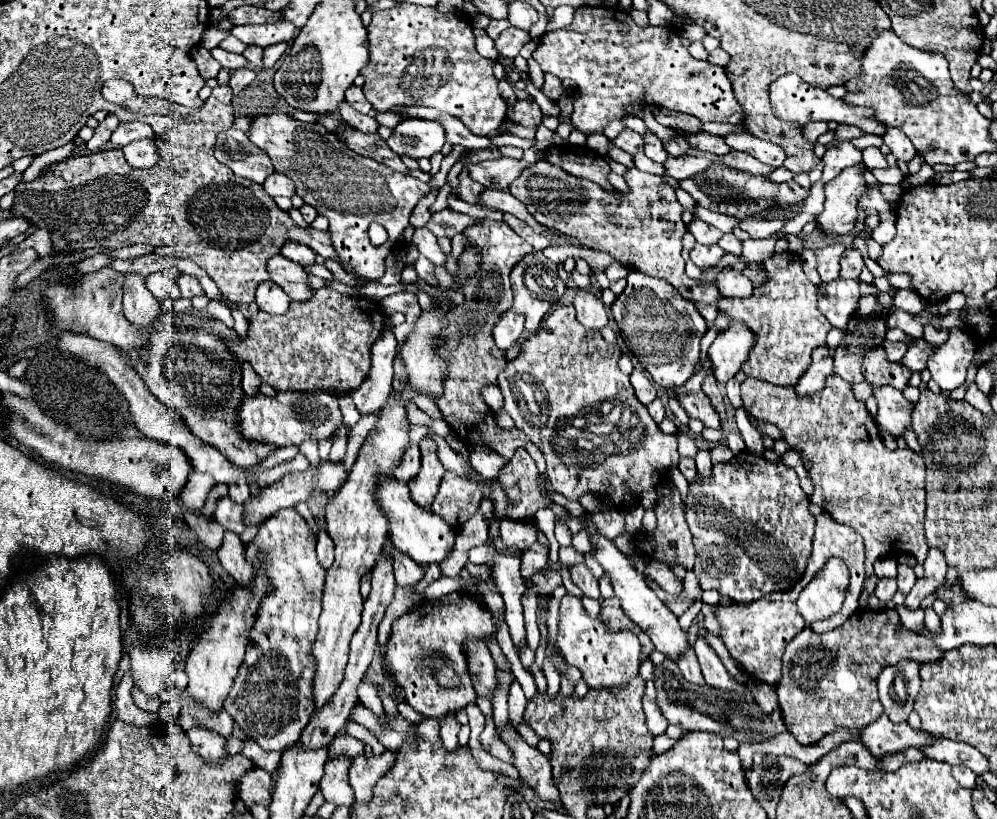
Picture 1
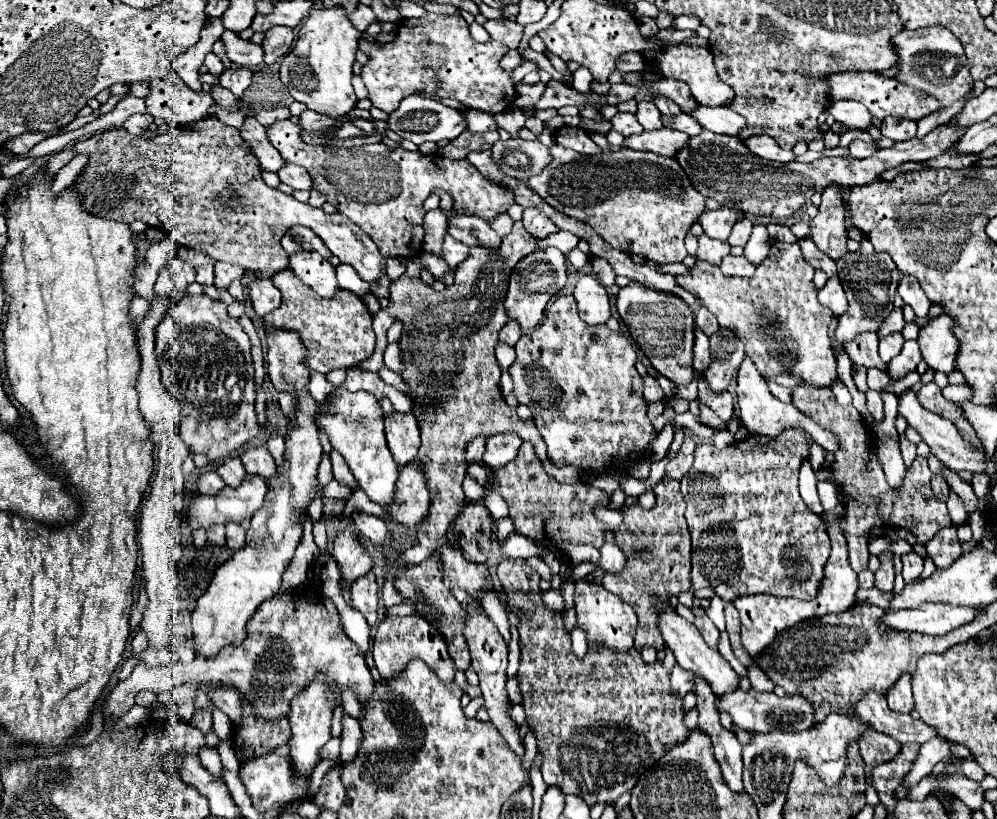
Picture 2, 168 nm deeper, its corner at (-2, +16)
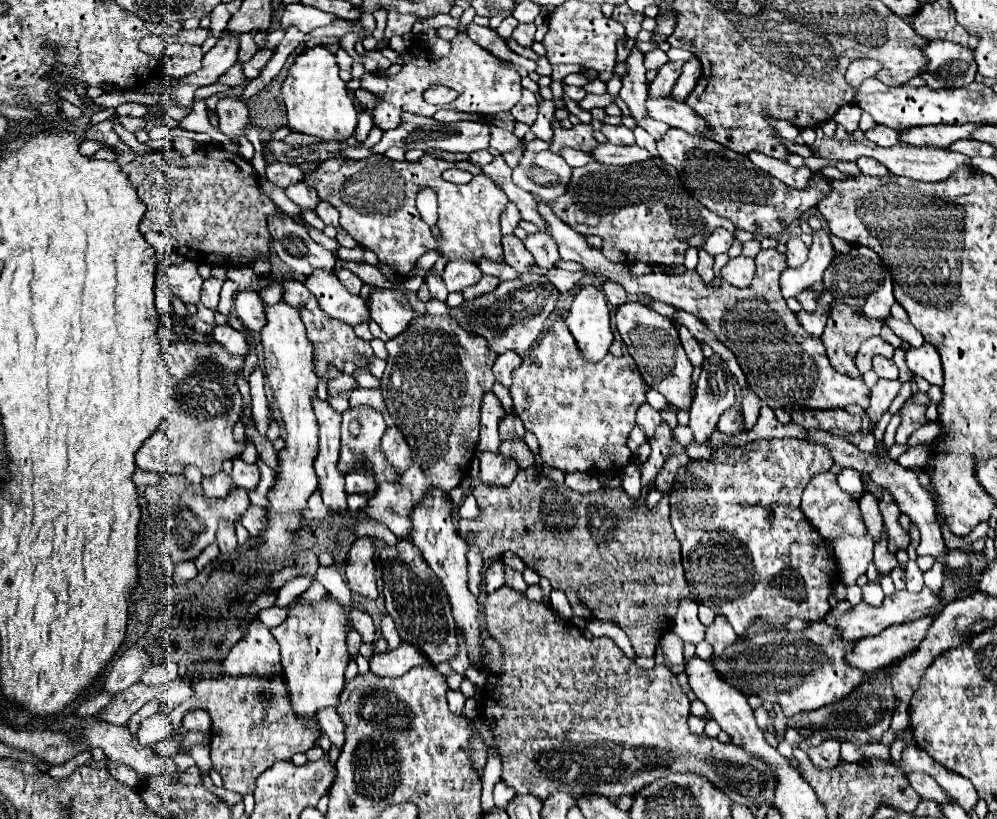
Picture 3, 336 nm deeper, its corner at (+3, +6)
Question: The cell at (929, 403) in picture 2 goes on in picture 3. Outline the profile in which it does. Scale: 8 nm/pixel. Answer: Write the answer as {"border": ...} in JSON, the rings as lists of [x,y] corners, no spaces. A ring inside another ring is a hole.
{"border":[[[904,404],[900,410],[900,416],[902,416],[902,422],[896,432],[896,442],[902,438],[910,438],[926,422],[926,406]]]}

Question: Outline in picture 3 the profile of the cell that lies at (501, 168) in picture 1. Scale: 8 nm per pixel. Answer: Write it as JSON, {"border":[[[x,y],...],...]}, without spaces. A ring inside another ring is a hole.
{"border":[[[550,150],[524,152],[518,166],[512,170],[516,186],[530,192],[534,198],[552,202],[564,194],[570,182],[570,166],[566,160]]]}

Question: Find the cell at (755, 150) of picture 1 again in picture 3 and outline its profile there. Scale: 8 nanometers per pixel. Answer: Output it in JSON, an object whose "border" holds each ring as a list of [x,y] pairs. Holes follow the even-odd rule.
{"border":[[[648,98],[646,108],[650,118],[666,122],[672,128],[686,130],[692,136],[708,134],[708,122],[704,122],[704,118],[700,118],[700,114],[696,114],[688,104],[674,102],[672,98]]]}

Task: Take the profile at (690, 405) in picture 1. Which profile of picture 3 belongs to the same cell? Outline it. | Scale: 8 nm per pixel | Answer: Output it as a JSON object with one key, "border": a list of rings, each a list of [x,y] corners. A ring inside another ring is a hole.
{"border":[[[736,408],[726,410],[720,416],[718,430],[724,432],[724,434],[740,434],[742,432],[742,414],[740,414],[740,410],[736,410]]]}

